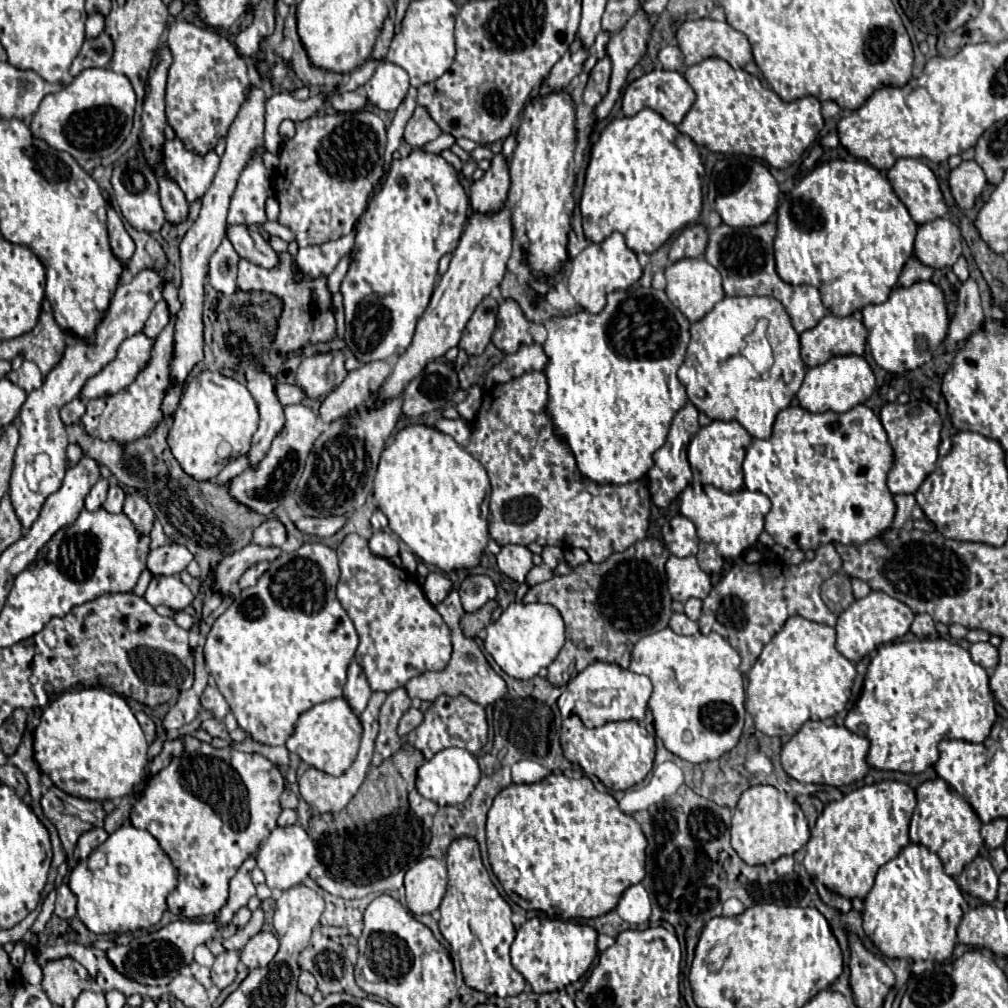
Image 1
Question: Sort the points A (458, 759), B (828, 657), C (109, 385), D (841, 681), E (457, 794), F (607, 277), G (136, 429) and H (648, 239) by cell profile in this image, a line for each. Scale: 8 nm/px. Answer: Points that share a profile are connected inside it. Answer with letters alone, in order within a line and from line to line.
A E
B D
C
F
G
H

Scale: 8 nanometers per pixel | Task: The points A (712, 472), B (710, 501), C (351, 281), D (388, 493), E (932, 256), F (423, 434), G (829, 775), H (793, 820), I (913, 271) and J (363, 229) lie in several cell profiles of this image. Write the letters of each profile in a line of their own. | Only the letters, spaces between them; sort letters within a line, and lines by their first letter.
A
B
C J
D F
E
G
H
I

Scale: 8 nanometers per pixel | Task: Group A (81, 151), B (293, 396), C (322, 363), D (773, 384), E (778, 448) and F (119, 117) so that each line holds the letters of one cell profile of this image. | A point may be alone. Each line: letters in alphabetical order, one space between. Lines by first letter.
A F
B
C
D
E

